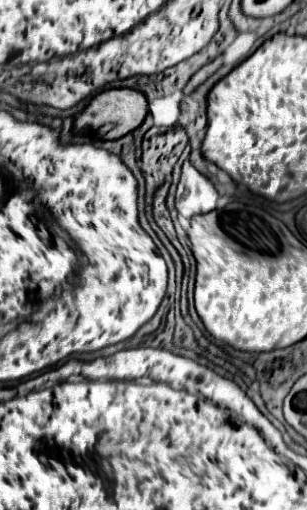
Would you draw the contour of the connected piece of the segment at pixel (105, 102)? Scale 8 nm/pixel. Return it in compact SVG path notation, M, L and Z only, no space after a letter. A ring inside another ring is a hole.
M109 89L91 99L91 103L75 117L73 129L97 131L105 123L113 123L113 129L101 135L101 139L119 139L137 129L147 111L147 99L143 93L135 89Z

